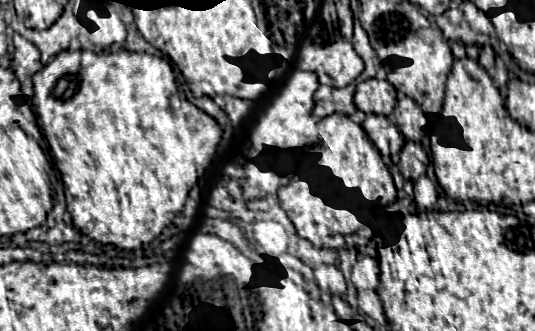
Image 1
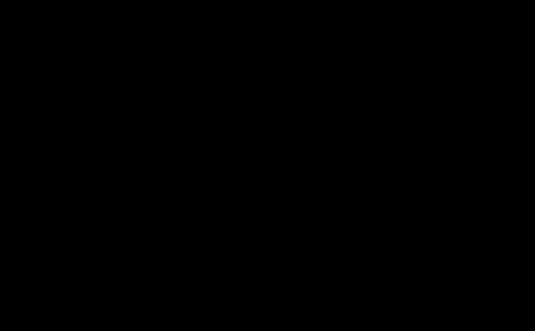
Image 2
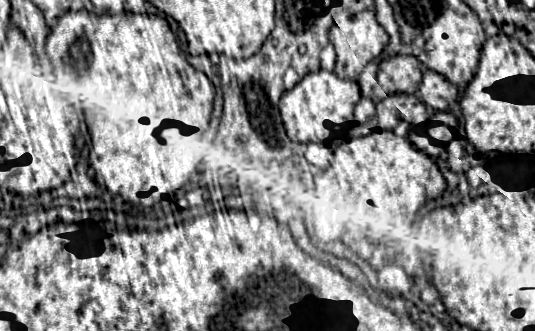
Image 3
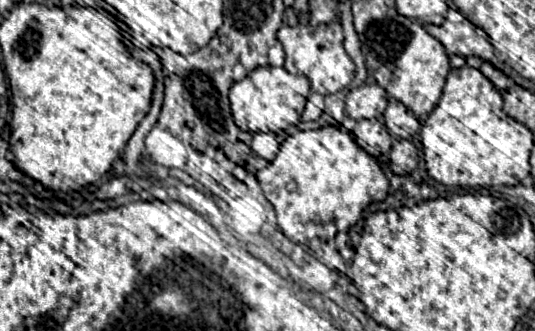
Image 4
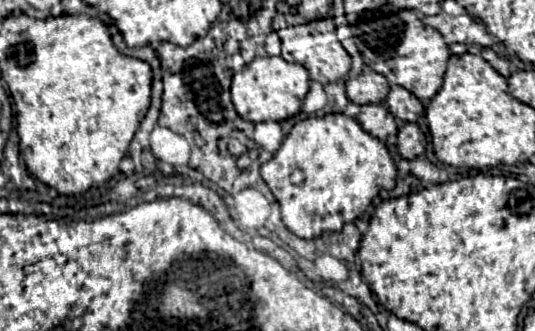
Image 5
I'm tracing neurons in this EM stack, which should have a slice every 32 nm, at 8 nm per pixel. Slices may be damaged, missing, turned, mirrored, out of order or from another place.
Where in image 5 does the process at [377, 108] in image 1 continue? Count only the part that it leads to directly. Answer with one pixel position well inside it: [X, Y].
[370, 87]

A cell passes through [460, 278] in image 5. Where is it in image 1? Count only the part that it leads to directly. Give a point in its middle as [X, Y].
[473, 285]

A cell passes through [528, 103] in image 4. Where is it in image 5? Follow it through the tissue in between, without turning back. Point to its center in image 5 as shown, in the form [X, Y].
[532, 88]

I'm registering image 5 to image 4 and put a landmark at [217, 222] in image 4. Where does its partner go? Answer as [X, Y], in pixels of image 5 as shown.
[223, 218]

